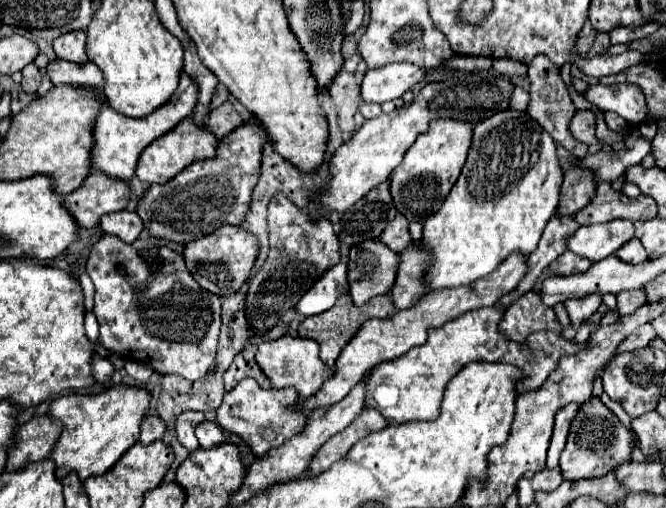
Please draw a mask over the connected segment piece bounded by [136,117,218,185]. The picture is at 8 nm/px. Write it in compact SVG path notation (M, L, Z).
M186 117L172 131L168 131L168 135L164 135L164 139L156 139L156 143L152 143L152 147L144 149L144 155L140 155L140 163L136 167L136 175L150 185L166 183L174 175L178 175L184 167L192 165L194 161L214 157L216 145L218 145L218 139L214 139L214 135L210 135L210 131L196 127L194 121L190 117Z

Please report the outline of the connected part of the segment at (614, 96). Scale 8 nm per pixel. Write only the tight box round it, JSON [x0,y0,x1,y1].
[586,83,648,127]

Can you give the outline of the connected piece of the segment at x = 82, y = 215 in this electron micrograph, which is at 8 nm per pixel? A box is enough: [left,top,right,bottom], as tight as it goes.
[64,175,130,229]

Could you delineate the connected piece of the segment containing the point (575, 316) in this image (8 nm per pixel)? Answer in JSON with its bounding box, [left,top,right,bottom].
[564,293,602,328]

